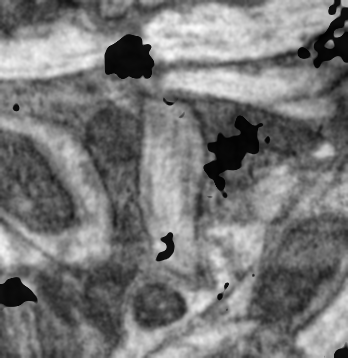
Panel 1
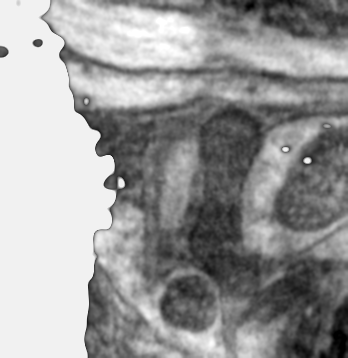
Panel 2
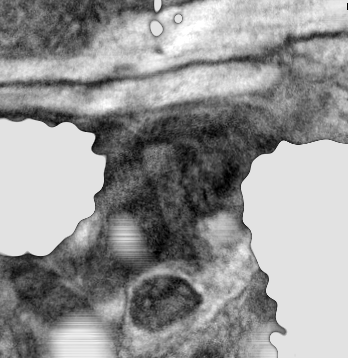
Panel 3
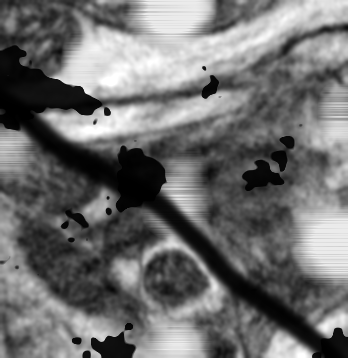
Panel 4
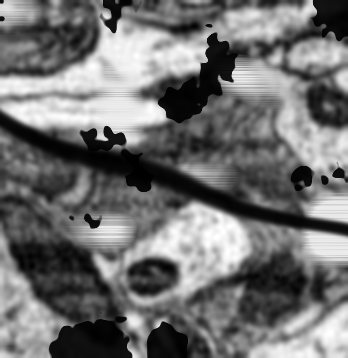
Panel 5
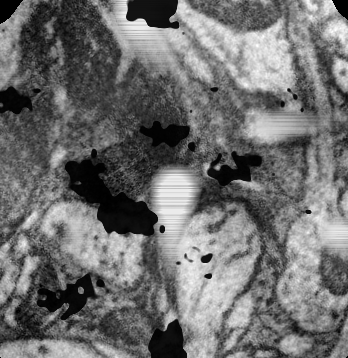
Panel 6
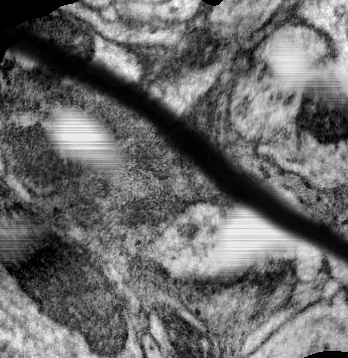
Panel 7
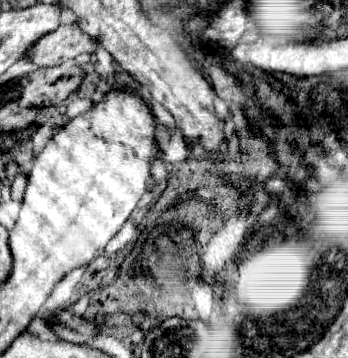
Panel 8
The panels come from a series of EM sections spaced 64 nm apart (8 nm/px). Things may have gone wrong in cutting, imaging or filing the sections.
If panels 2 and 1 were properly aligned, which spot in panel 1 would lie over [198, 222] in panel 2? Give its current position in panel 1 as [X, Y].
[143, 225]

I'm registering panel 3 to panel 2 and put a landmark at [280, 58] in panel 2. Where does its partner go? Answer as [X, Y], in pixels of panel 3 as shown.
[66, 67]

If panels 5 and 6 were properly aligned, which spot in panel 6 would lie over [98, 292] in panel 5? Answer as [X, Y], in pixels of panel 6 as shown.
[20, 201]

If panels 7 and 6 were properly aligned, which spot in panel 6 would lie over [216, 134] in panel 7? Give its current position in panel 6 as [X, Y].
[288, 185]

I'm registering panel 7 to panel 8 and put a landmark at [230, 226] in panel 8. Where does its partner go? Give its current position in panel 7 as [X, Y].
[122, 207]

